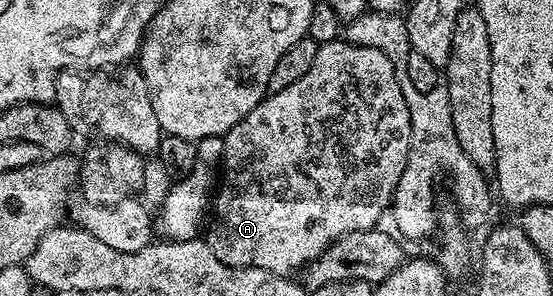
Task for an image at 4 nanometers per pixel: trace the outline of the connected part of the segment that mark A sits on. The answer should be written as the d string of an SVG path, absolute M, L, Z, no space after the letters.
M336 40L323 43L317 47L315 64L311 69L295 80L291 88L283 88L283 92L269 94L235 128L231 128L223 135L225 147L219 163L220 169L225 169L225 179L220 179L219 189L215 194L215 210L217 206L217 227L207 235L207 241L211 252L223 260L228 266L254 266L263 268L269 272L292 275L292 270L304 271L310 262L319 257L326 248L337 238L345 234L359 232L360 230L372 230L378 225L381 217L386 217L387 211L393 205L393 193L399 184L399 176L403 176L403 168L409 159L411 148L411 112L407 108L407 98L403 96L403 88L399 88L399 80L395 76L395 68L383 52L379 52L370 46L356 46L344 40Z

